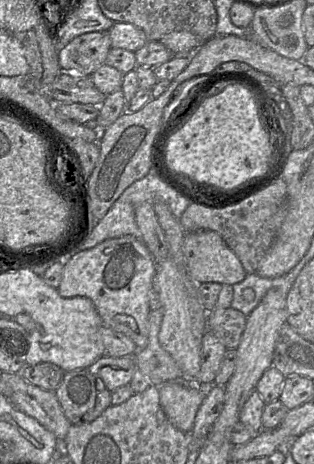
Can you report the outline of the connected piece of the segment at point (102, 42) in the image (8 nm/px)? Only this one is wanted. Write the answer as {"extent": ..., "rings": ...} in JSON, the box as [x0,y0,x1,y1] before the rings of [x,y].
{"extent":[59,31,112,75],"rings":[[[108,31],[82,34],[59,51],[63,73],[91,75],[106,62],[112,48]]]}

